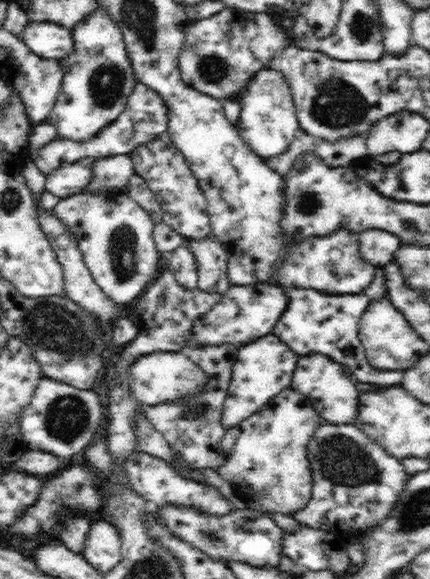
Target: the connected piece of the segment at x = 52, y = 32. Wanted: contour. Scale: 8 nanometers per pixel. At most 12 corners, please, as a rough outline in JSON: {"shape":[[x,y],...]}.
{"shape":[[30,21],[23,40],[38,57],[59,63],[75,49],[71,31]]}

